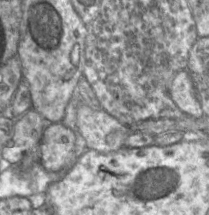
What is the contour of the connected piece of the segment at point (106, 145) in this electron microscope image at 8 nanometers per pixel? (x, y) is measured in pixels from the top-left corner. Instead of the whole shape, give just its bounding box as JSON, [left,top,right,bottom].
[77,104,131,153]

